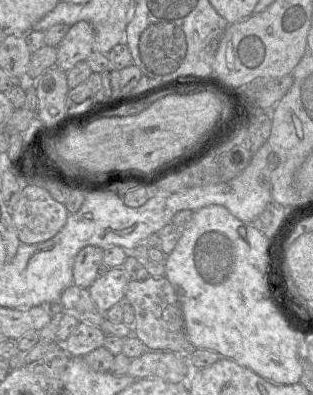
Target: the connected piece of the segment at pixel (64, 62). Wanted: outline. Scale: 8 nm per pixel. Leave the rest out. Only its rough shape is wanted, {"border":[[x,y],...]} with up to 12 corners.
{"border":[[79,21],[58,44],[56,67],[68,72],[93,52],[94,30]]}

